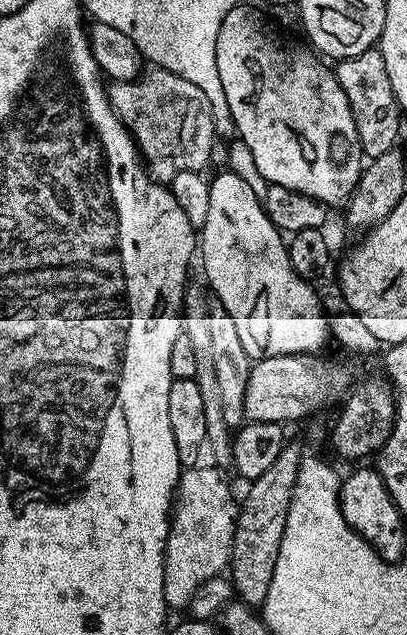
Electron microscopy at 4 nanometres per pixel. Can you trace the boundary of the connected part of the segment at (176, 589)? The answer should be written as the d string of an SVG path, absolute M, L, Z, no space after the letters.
M198 464L181 471L181 479L177 481L175 505L171 510L169 538L165 541L165 567L163 568L163 596L166 607L184 611L189 605L191 596L195 596L195 588L203 584L203 580L218 577L228 567L229 553L233 547L233 533L237 527L238 499L233 499L229 486L220 469L212 464Z

